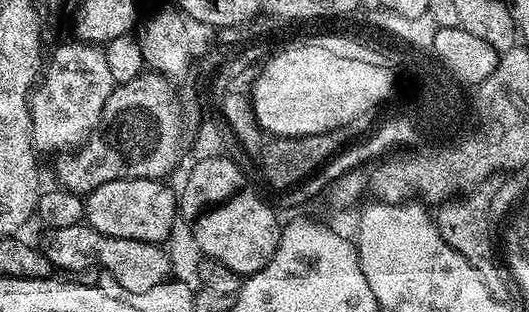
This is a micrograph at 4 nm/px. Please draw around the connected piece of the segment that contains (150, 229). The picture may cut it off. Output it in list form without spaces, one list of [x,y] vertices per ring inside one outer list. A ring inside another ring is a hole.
[[[124,178],[95,188],[85,198],[88,225],[123,240],[165,244],[177,222],[177,194],[165,184],[156,178]]]

